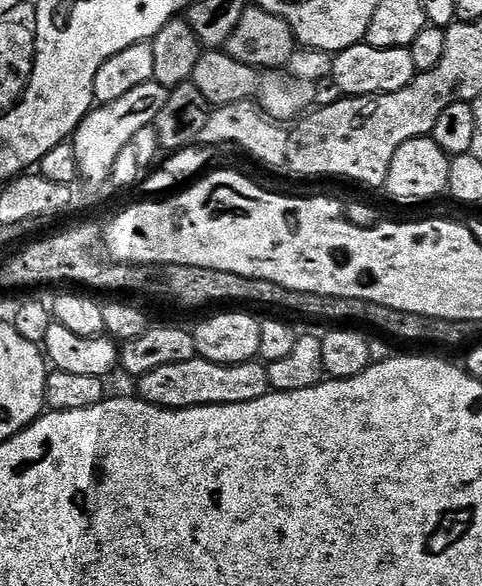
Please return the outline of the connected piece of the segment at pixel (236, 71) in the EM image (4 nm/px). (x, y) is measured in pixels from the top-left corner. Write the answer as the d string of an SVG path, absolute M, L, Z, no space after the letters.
M211 49L200 54L199 64L194 69L191 79L197 85L197 89L201 89L201 93L205 94L206 99L217 107L235 103L241 97L253 97L254 102L261 108L262 114L272 120L285 121L283 119L291 118L294 120L300 114L300 84L279 69L246 67L243 63L233 61L233 57L229 57L226 53Z

